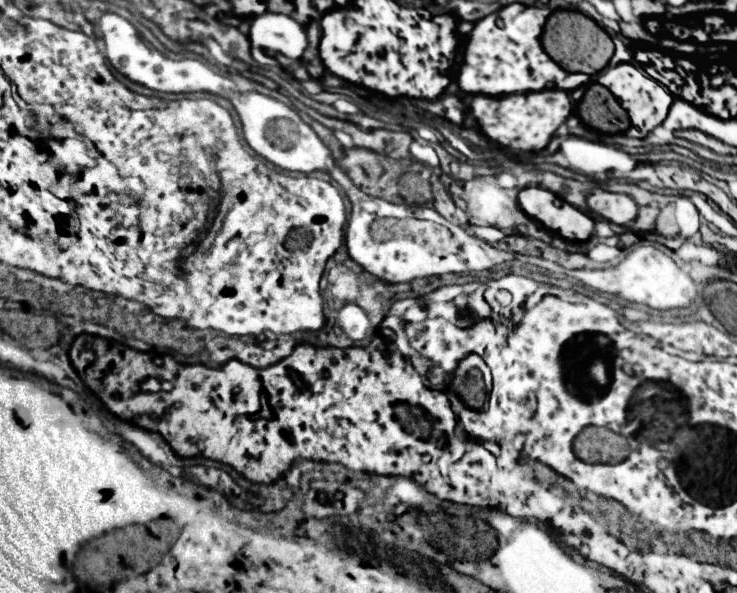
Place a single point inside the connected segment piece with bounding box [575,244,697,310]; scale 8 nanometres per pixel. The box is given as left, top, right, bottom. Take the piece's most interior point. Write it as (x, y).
(647, 276)

